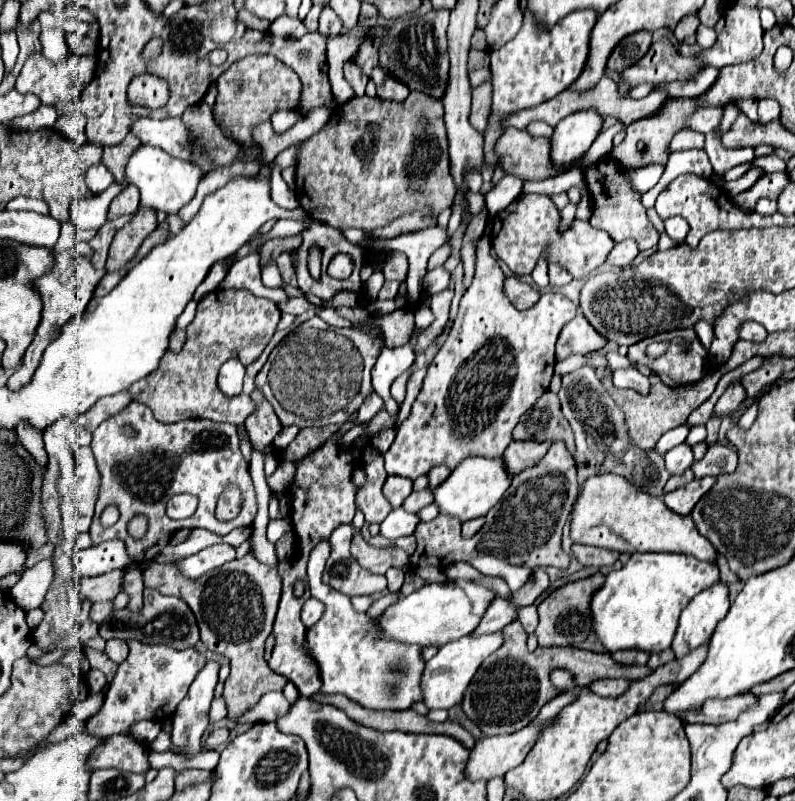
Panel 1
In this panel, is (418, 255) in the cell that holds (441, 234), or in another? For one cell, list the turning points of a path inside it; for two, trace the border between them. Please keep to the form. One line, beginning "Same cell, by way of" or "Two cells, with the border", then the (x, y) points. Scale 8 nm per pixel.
Same cell, by way of (416, 245)

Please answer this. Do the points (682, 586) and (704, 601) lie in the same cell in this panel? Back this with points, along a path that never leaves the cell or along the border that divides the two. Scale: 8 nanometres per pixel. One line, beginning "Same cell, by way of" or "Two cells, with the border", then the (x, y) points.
Two cells, with the border (672, 647), (682, 609), (687, 606), (691, 598), (694, 598), (705, 588), (716, 584), (720, 579)

